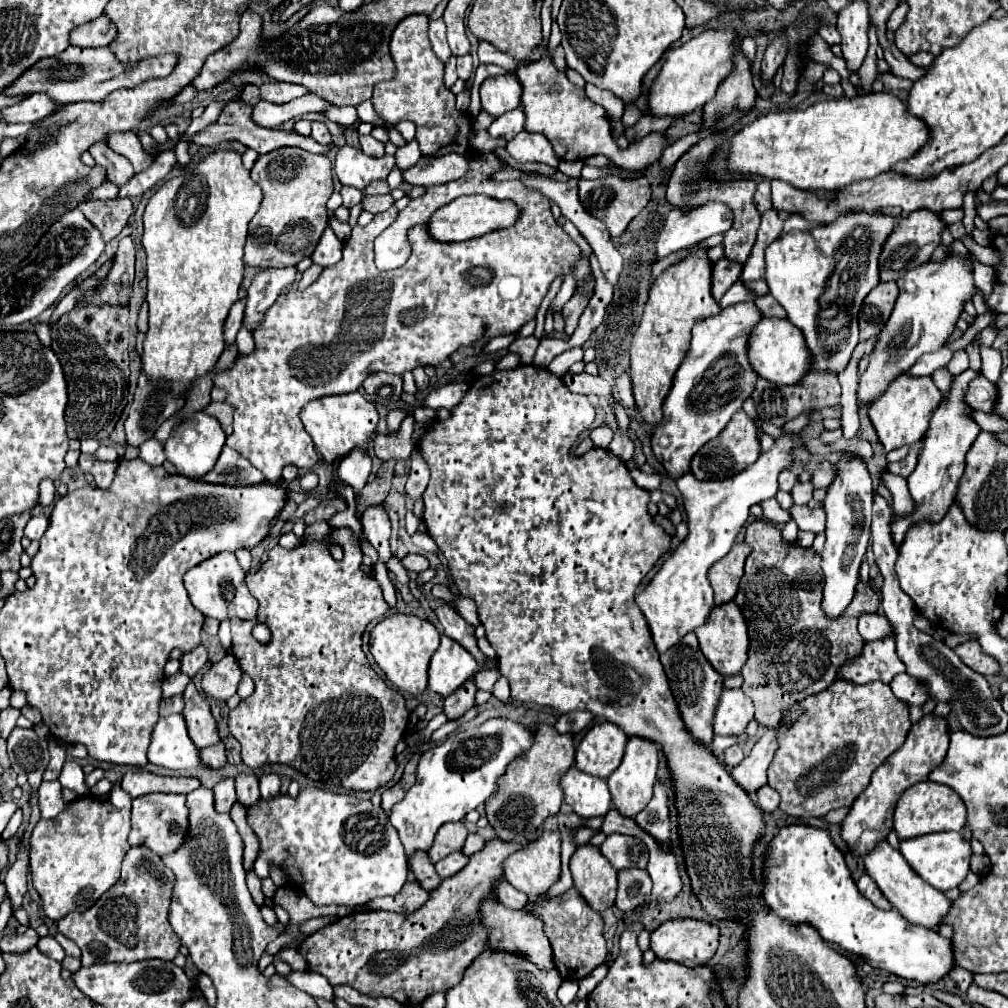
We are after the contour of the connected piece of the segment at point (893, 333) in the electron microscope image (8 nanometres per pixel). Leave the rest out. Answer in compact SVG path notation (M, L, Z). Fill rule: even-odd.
M971 253L967 257L947 255L941 263L927 261L917 269L907 271L899 281L899 297L895 309L883 327L879 341L869 355L869 367L859 381L857 397L863 403L873 401L887 389L887 385L907 371L923 353L931 353L941 349L949 335L955 329L959 315L963 313L963 305L975 295L973 281L973 259Z

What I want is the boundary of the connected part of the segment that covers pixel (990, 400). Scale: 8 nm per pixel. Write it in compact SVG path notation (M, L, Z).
M979 375L969 383L969 389L967 389L963 401L971 409L991 413L991 405L995 405L995 385L991 381L987 381L983 375Z

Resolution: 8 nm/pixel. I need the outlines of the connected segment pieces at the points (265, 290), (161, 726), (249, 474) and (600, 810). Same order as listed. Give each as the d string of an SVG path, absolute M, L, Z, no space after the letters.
M287 267L287 269L261 269L251 287L249 287L249 297L245 303L245 317L243 317L243 327L247 327L251 333L259 329L265 311L275 303L275 299L295 281L297 269Z
M181 715L159 717L151 733L151 745L147 751L151 763L167 769L201 767L197 747L187 735L187 727Z
M223 447L215 467L201 477L205 483L215 485L259 485L267 483L267 479L235 449Z
M569 769L561 779L565 803L583 819L605 817L611 809L611 793L607 781L587 775L579 769Z

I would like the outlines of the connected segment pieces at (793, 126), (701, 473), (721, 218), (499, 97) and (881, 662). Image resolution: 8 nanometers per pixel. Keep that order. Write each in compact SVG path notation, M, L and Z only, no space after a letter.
M869 93L855 95L853 99L821 99L807 109L775 111L757 117L753 123L745 125L741 131L733 133L729 139L729 157L725 171L743 175L761 175L765 179L781 179L795 189L839 189L839 185L849 185L851 181L871 179L885 173L897 161L915 155L927 141L927 125L907 113L903 101L891 93Z
M739 409L739 413L735 413L735 417L727 423L723 433L719 433L719 437L707 441L707 445L699 449L699 453L693 457L691 473L697 479L727 479L733 477L735 473L741 473L747 465L755 463L759 455L761 455L761 445L759 445L757 427L753 419L743 409Z
M709 201L693 209L673 209L657 239L657 255L665 257L711 235L725 233L733 225L733 211L721 201Z
M495 75L481 85L481 109L499 117L521 105L521 83L515 75Z
M887 635L885 639L865 643L861 653L857 657L851 657L837 671L837 679L845 679L857 685L865 685L871 681L891 683L891 679L903 671L905 665L895 653L895 639L893 635Z

